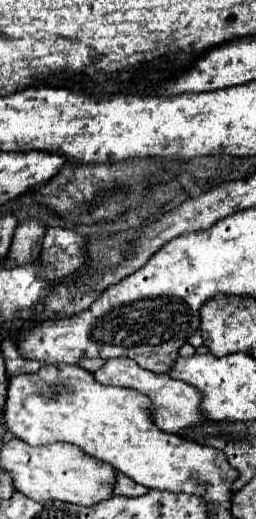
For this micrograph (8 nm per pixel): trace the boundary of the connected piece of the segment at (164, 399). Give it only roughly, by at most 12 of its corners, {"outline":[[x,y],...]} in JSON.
{"outline":[[129,358],[105,360],[93,376],[151,400],[151,420],[179,434],[203,422],[201,394]]}

